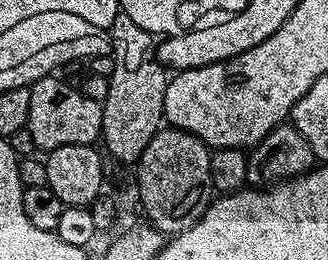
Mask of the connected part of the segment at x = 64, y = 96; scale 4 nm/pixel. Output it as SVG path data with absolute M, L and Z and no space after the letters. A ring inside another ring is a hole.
M43 77L30 86L29 119L27 129L33 137L36 150L50 151L70 145L95 145L102 135L102 104L85 99L81 91L72 87L70 80L58 81Z

